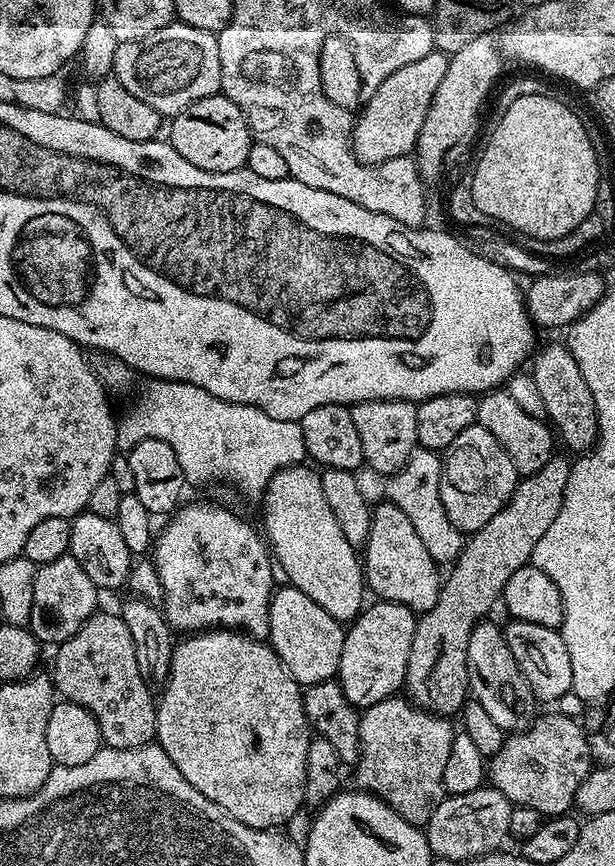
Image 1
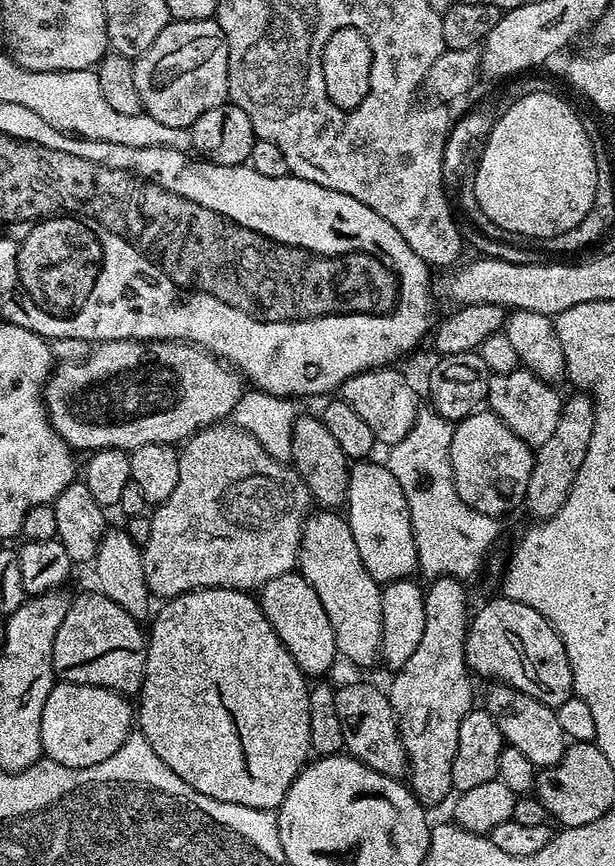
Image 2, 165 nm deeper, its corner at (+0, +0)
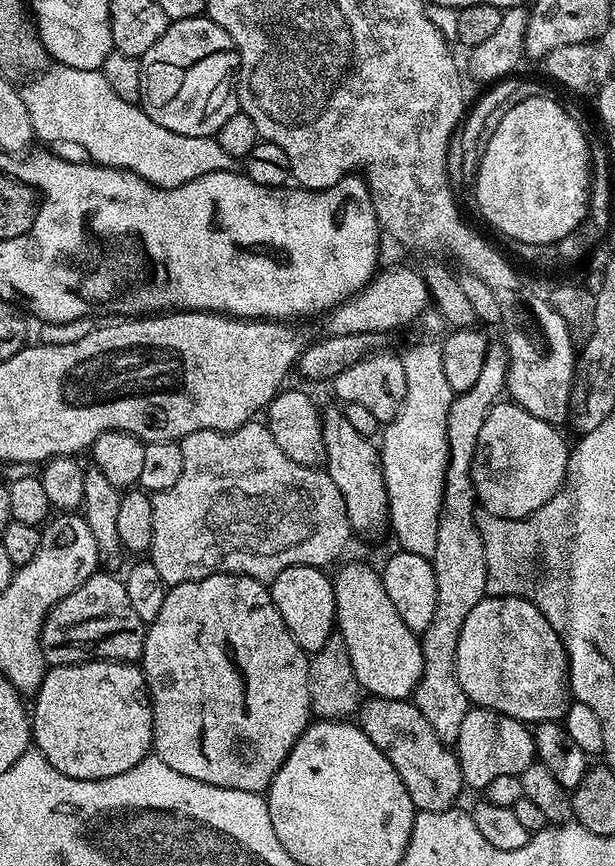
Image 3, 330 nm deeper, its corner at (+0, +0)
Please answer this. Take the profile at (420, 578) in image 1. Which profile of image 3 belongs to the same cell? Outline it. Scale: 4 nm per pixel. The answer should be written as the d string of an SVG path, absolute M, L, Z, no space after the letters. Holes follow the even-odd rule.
M343 407L324 408L322 422L322 442L326 442L326 471L328 477L338 486L346 502L346 514L350 518L353 533L364 536L380 536L389 527L388 495L386 482L380 465L377 445L369 437L358 434L346 419Z

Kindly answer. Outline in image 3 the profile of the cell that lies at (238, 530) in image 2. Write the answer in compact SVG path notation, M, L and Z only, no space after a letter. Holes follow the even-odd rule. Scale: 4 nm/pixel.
M246 423L241 428L234 429L233 432L202 430L179 441L182 450L182 475L178 478L178 482L174 482L174 486L170 486L170 490L151 493L152 509L154 510L154 538L150 549L150 559L152 565L157 568L158 574L162 574L164 584L171 586L191 580L201 580L219 572L229 572L235 576L249 576L261 582L271 582L278 574L282 574L282 570L286 570L290 566L327 569L328 564L335 565L341 559L339 556L347 550L348 539L353 539L354 533L350 526L350 518L346 514L346 502L342 498L338 486L334 486L327 471L320 468L307 468L286 458L286 454L282 454L282 450L278 446L278 442L274 442L267 423L256 423Z

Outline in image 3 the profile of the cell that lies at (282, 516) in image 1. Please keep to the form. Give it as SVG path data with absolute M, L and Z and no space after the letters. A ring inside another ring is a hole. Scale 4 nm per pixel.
M343 564L335 569L336 576L334 572L332 580L336 603L336 628L339 636L346 642L346 650L350 650L350 662L354 666L354 674L358 674L360 687L372 698L381 696L387 700L409 699L422 678L424 659L420 636L412 632L410 626L402 622L398 610L394 610L394 602L390 602L390 594L386 594L386 586L377 569L372 569L368 564Z

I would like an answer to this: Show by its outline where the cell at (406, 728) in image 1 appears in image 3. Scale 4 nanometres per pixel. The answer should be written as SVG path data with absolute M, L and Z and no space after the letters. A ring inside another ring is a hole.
M489 343L478 382L453 399L450 414L446 418L448 465L444 471L444 506L440 509L436 549L430 557L434 578L438 582L438 602L434 606L434 619L420 636L424 665L422 678L414 693L414 703L426 722L434 726L434 734L438 734L440 741L449 746L455 745L458 730L462 730L462 718L466 718L470 707L469 698L462 690L456 673L458 634L470 610L478 606L488 590L486 554L474 515L478 501L472 485L472 463L482 422L486 422L486 414L505 395L507 382L508 351L504 349L503 343Z

